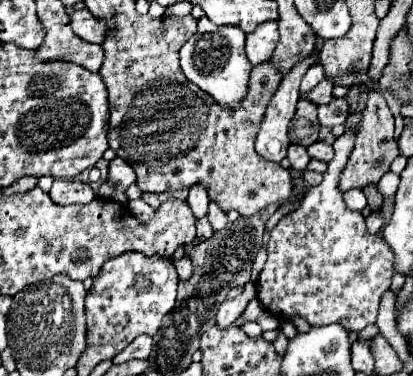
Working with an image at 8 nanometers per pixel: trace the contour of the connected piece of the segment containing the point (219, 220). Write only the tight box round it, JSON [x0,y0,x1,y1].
[208,202,226,232]

